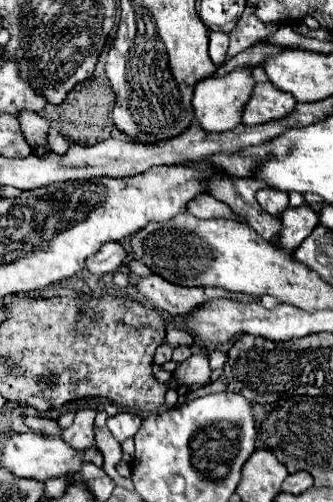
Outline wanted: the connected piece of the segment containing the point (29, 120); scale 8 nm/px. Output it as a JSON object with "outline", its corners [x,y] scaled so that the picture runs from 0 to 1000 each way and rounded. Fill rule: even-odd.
{"outline":[[[60,221],[60,249],[66,249],[66,265],[72,273],[96,285],[96,293],[108,297],[108,305],[132,305],[144,301],[144,285],[132,285],[132,269],[144,269],[144,245],[102,221]]]}

